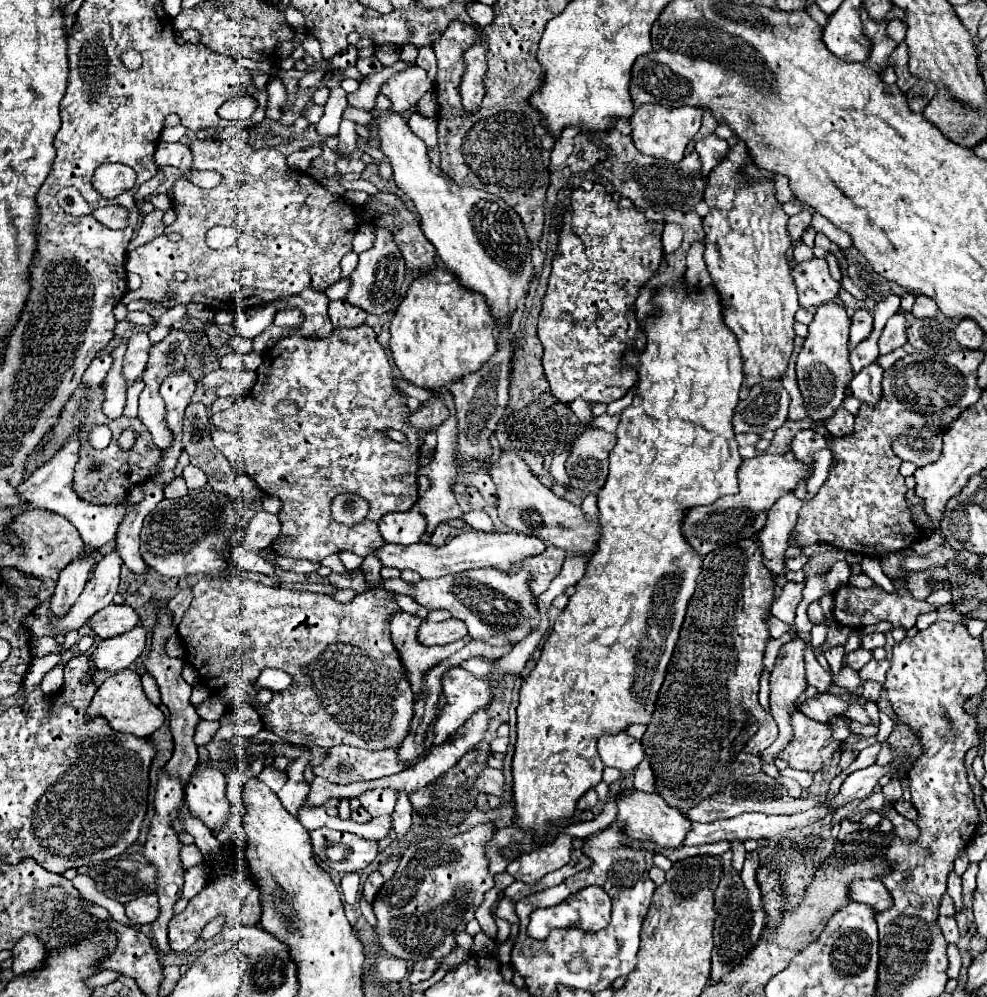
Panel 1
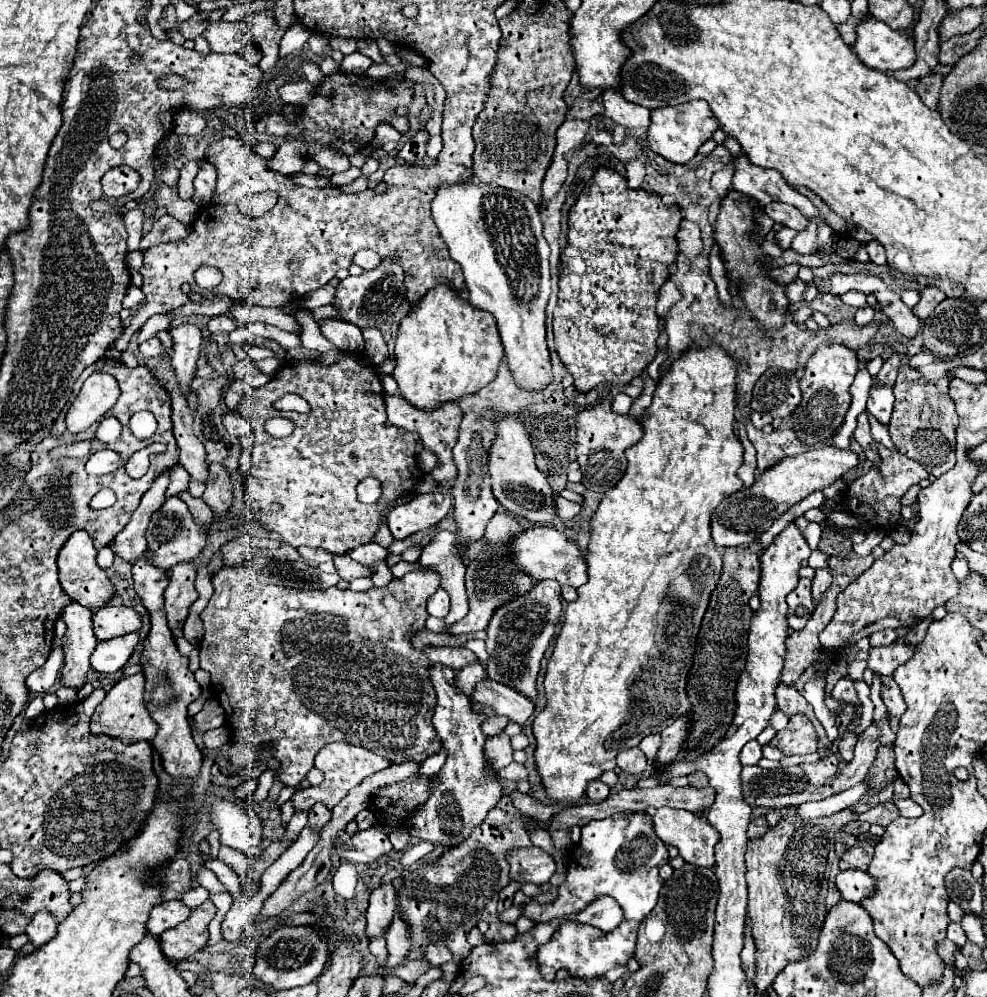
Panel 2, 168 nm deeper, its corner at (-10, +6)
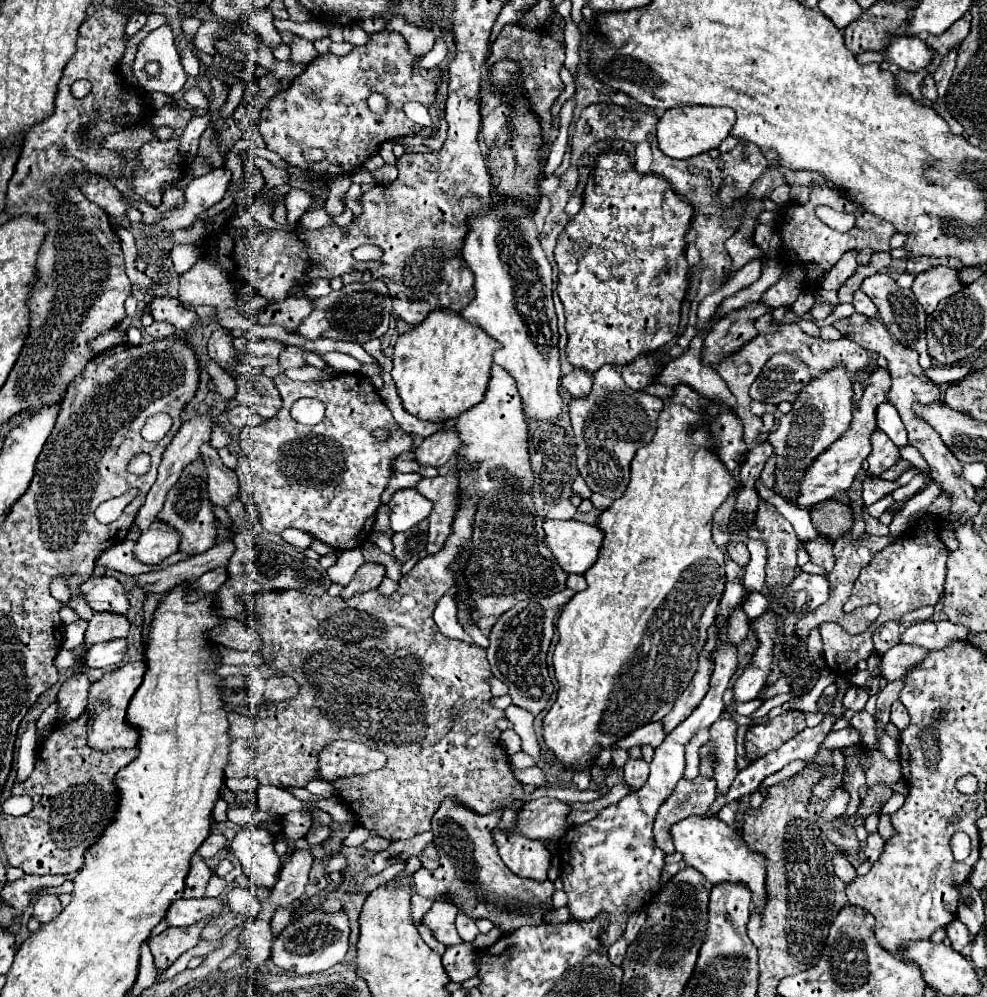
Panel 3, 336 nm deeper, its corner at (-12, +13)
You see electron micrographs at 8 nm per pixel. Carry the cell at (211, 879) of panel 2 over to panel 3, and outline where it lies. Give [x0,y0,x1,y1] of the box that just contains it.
[226,887,260,918]

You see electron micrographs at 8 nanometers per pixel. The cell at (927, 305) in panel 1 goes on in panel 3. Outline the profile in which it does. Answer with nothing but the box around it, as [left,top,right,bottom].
[912,267,962,313]

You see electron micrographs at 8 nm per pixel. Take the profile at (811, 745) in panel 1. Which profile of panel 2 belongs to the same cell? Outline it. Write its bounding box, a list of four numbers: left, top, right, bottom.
[770,714,816,754]

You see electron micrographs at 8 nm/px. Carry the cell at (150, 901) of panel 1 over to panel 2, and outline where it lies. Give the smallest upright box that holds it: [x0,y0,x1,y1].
[148,900,190,936]

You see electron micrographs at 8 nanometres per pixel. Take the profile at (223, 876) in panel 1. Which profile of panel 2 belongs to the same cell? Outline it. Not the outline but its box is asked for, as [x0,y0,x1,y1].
[158,900,216,962]

